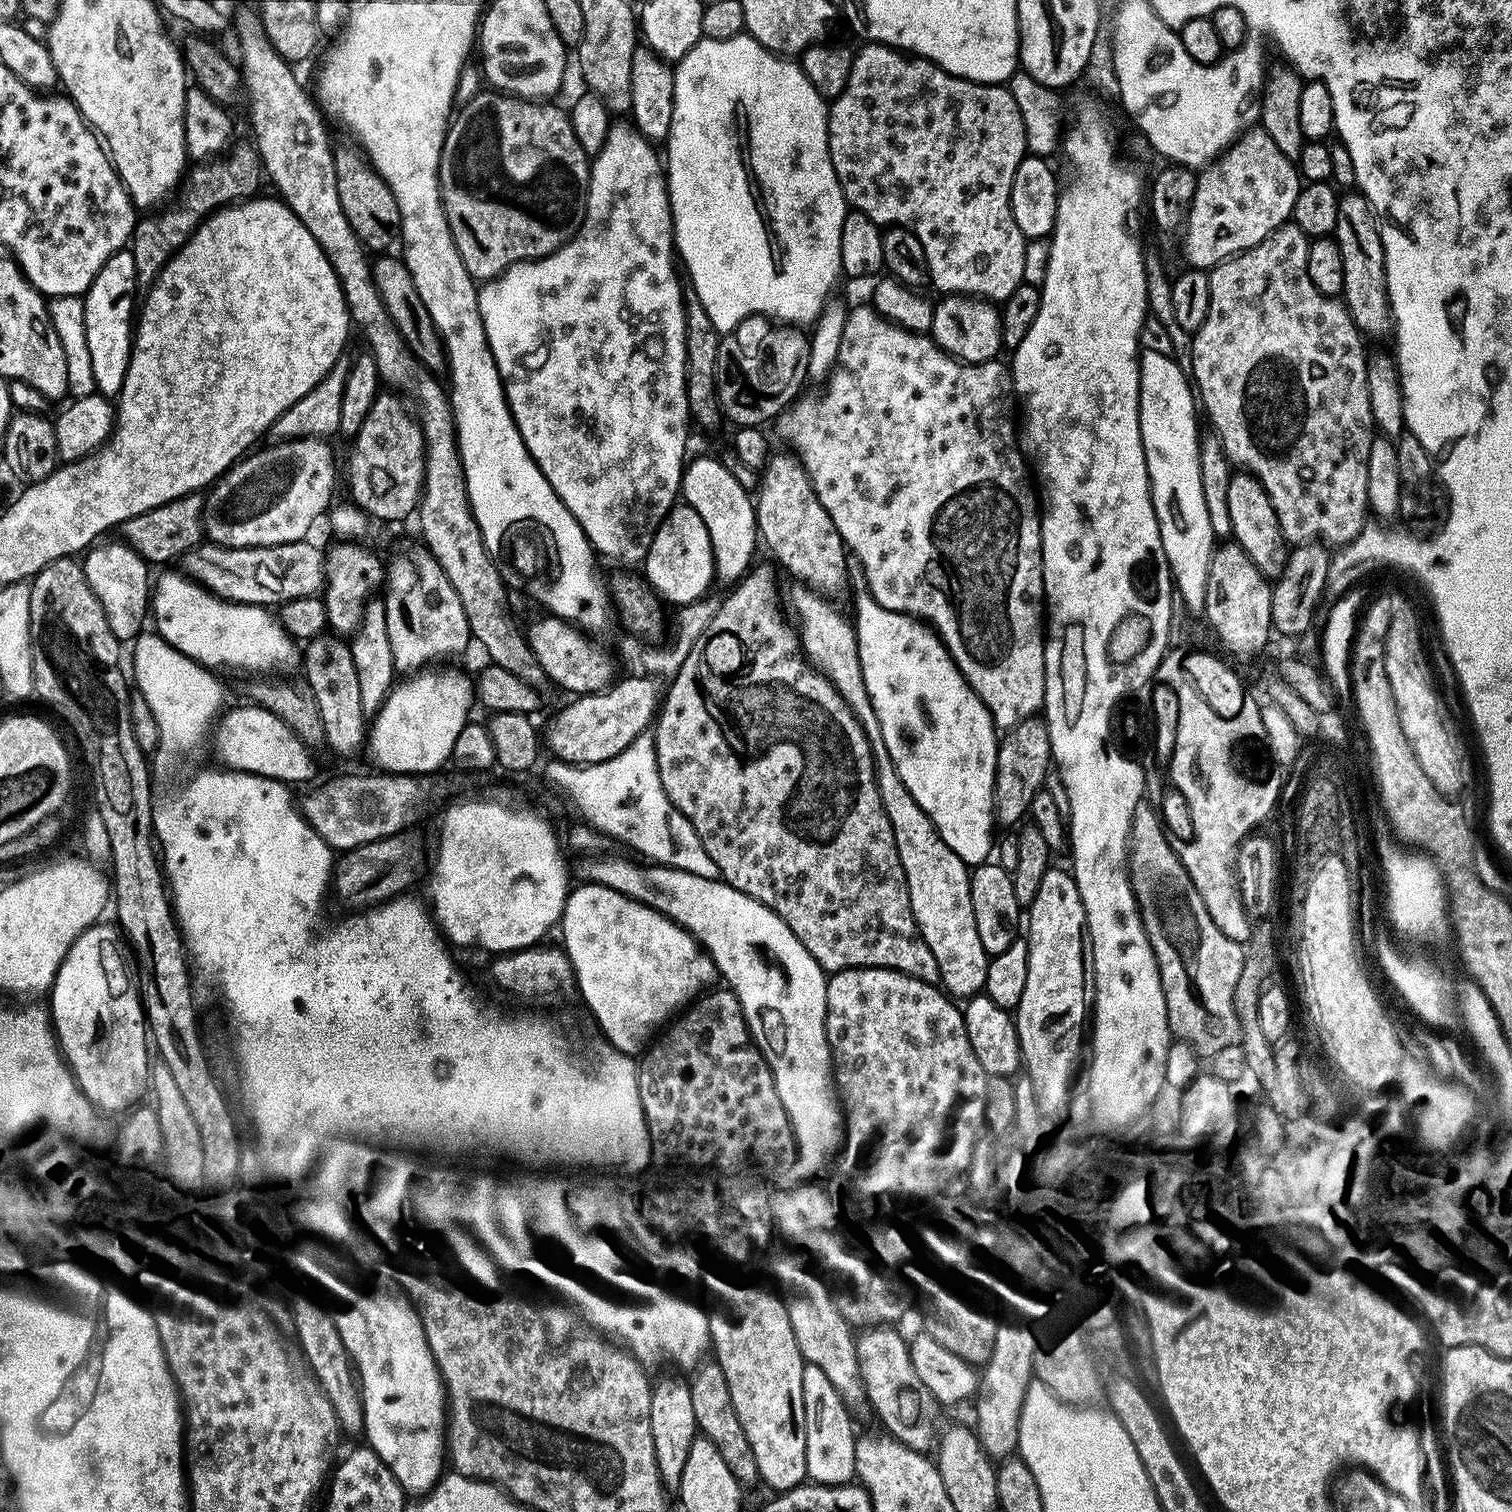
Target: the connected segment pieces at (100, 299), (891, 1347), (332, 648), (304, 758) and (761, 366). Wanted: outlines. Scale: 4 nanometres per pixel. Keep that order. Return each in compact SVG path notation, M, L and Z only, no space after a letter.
M121 250L111 256L106 262L106 266L102 266L102 270L98 270L94 282L82 297L84 317L86 318L86 346L90 346L90 362L94 365L96 392L109 398L119 397L122 382L126 382L126 370L130 366L134 339L134 308L132 312L132 303L136 300L136 288L138 289L138 281L134 258L131 251Z
M877 1326L875 1328L869 1328L861 1331L859 1335L856 1336L858 1366L860 1367L860 1373L862 1374L864 1389L868 1395L867 1407L869 1409L873 1408L873 1410L876 1411L877 1418L884 1423L883 1431L887 1433L887 1435L893 1436L894 1439L896 1439L898 1442L902 1442L910 1450L928 1454L935 1449L938 1443L938 1427L936 1428L936 1423L938 1423L940 1420L940 1412L942 1412L942 1408L941 1405L937 1404L934 1394L930 1394L930 1390L926 1390L926 1386L922 1386L922 1378L918 1378L918 1374L914 1374L914 1362L910 1362L910 1354L908 1353L908 1340L905 1339L905 1337L900 1337L899 1334L895 1332L896 1330L897 1329L892 1326Z
M336 634L318 635L303 645L302 672L303 668L303 679L314 694L318 714L322 714L327 751L332 751L344 760L354 759L366 748L366 717L362 710L358 673L354 668L349 645Z
M259 706L248 707L252 708L230 709L231 707L229 707L219 717L218 723L215 725L216 756L224 763L221 765L233 772L250 772L253 776L265 776L271 780L281 781L288 786L300 784L303 780L310 779L316 772L315 766L312 765L313 753L293 734L290 726L286 726L286 722L282 722L282 718L278 718L270 710Z
M748 316L738 327L732 332L721 335L720 345L718 346L718 358L716 359L716 393L718 394L718 402L720 410L725 421L733 420L733 425L742 428L755 428L764 426L764 423L775 421L776 417L791 405L792 401L801 395L800 387L806 384L808 380L808 359L810 358L810 346L812 341L807 331L801 330L799 327L783 322L773 322L766 316Z

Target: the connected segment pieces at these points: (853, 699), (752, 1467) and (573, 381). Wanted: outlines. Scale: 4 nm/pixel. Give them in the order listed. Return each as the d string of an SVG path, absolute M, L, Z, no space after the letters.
M799 582L791 586L793 588L786 592L786 600L792 603L800 647L808 663L836 687L838 694L856 715L872 747L872 757L876 763L876 789L882 798L886 818L890 818L890 826L894 830L894 842L898 846L898 858L906 874L906 886L916 925L920 927L920 936L926 946L930 946L930 954L934 954L934 962L938 962L940 984L949 997L967 1002L983 993L990 959L988 951L982 946L982 938L978 938L978 926L974 926L974 906L970 902L968 881L969 865L964 864L962 858L958 858L958 854L946 846L946 842L942 842L934 822L930 822L922 806L914 802L914 794L906 790L906 782L898 778L898 770L886 750L886 742L878 726L878 714L874 714L874 706L862 678L853 621L849 617L847 620L828 601L831 599L827 595L814 592Z
M715 1362L697 1364L688 1380L688 1389L699 1435L714 1442L718 1455L726 1461L730 1474L734 1474L740 1485L757 1483L760 1480L758 1462L754 1462L754 1449L746 1438L746 1430L742 1430L742 1422L738 1422L738 1414L734 1414L734 1402L730 1402L730 1386L726 1383L726 1374L722 1374L722 1366Z
M612 122L612 123L609 123L609 126L608 126L608 133L607 133L607 134L606 134L606 142L602 142L602 150L598 150L598 154L597 154L597 155L596 155L596 156L593 156L593 157L591 157L591 160L590 160L590 171L589 171L589 174L588 174L588 205L587 205L587 206L586 206L586 214L585 214L585 215L584 215L584 221L583 221L583 222L582 222L582 226L581 226L581 227L580 227L580 229L579 229L579 230L577 230L577 231L576 231L576 234L575 234L575 236L573 236L573 237L572 237L572 239L570 239L570 240L567 240L567 242L566 242L566 243L564 243L564 244L563 244L563 246L561 246L561 247L560 247L560 248L559 248L559 249L558 249L558 251L556 251L556 252L555 252L555 253L554 253L554 254L550 254L550 255L549 255L549 256L543 256L543 258L542 258L542 259L541 259L541 260L523 260L523 261L522 261L522 262L521 262L521 263L520 263L520 264L511 264L511 266L509 266L509 267L508 267L508 268L507 268L507 269L506 269L506 271L505 271L505 272L503 272L503 274L502 274L502 275L501 275L501 276L498 276L498 277L496 277L496 279L495 279L495 280L493 280L493 281L491 281L491 282L484 282L484 283L481 283L481 284L480 284L480 285L479 285L479 288L478 288L478 306L479 306L479 307L480 307L480 313L481 313L481 314L482 314L482 322L483 322L483 323L484 323L484 329L485 329L485 330L486 330L486 338L487 338L487 339L488 339L488 345L489 345L489 346L490 346L490 350L491 350L491 351L492 351L492 353L493 353L493 354L494 354L494 362L495 362L495 363L496 363L496 365L497 365L497 366L498 366L498 374L499 374L499 375L500 375L500 377L501 377L501 378L502 378L502 379L503 379L503 380L504 380L504 396L505 396L505 397L506 397L506 399L508 399L508 408L509 408L509 409L510 409L510 410L511 410L511 411L512 411L512 417L513 417L513 418L514 418L514 422L515 422L515 423L516 423L516 425L517 425L517 426L518 426L518 430L519 430L519 431L520 431L520 433L521 433L521 434L522 434L522 438L523 438L523 439L524 439L524 445L526 445L526 446L527 446L527 447L528 447L528 453L529 453L529 454L531 454L531 456L532 456L532 457L533 457L533 458L534 458L534 462L535 462L535 463L536 463L536 464L537 464L537 466L538 466L538 467L539 467L539 468L540 468L540 469L541 469L541 470L542 470L542 474L543 474L543 475L544 475L544 477L545 477L545 478L546 478L546 479L547 479L547 480L548 480L548 481L549 481L549 482L550 482L550 486L551 486L551 487L552 487L552 488L553 488L553 490L555 490L555 492L556 492L556 493L557 493L557 494L558 494L558 498L559 498L559 499L560 499L560 500L561 500L561 502L562 502L562 503L564 503L564 505L565 505L565 506L566 506L566 507L568 507L568 509L569 509L569 510L570 510L570 514L574 514L574 518L575 518L575 519L576 519L576 521L577 521L577 522L578 522L578 526L582 526L582 530L583 530L583 531L584 531L584 537L586 537L586 538L587 538L587 539L588 539L588 542L589 542L589 544L591 544L591 545L592 545L592 547L593 547L593 549L595 549L595 551L596 551L596 552L597 552L597 553L599 553L599 555L600 555L600 556L601 556L601 557L603 557L603 556L602 556L602 555L604 555L604 556L605 556L605 558L606 558L606 559L608 559L608 560L613 560L613 562L614 562L614 563L616 563L616 564L620 564L620 565L616 565L616 566L632 566L632 565L628 565L628 564L636 564L636 565L639 565L639 564L640 564L640 563L641 563L641 562L643 562L643 561L644 561L644 559L645 559L645 558L646 558L646 554L647 554L647 553L648 553L648 551L649 551L649 550L650 550L650 542L651 542L651 541L652 541L652 539L653 539L653 538L654 538L654 534L655 534L655 533L656 533L656 531L657 531L657 530L658 530L658 526L659 526L659 525L660 525L660 524L661 524L661 522L662 522L662 521L664 521L664 517L665 517L665 516L667 516L667 514L668 514L668 511L669 511L669 510L670 510L670 509L672 509L672 505L673 505L673 504L675 504L675 503L677 503L677 500L678 500L678 497L679 497L679 496L680 496L680 495L681 495L681 492L682 492L682 481L683 481L683 479L684 479L684 469L685 469L685 467L686 467L686 455L685 455L685 456L684 456L684 451L686 451L686 450L687 450L687 448L688 448L688 424L689 424L689 428L690 428L690 417L689 417L689 414L688 414L688 399L687 399L687 398L686 398L686 382L685 382L685 381L684 381L684 375L685 375L685 374L686 374L686 318L685 318L685 317L684 317L684 294L685 294L685 289L684 289L684 288L683 288L683 287L681 287L681 288L680 288L680 280L679 280L679 278L678 278L678 277L676 277L676 268L677 268L677 272L678 272L678 264L677 264L677 261L676 261L676 260L675 260L675 259L674 259L674 237L673 237L673 235L672 235L672 207L671 207L671 206L670 206L670 202L669 202L669 201L668 201L668 182L667 182L667 179L666 179L666 168L665 168L665 165L664 165L664 164L663 164L663 163L662 163L662 156L661 156L661 153L660 153L660 156L659 156L659 154L658 154L658 153L656 153L656 148L657 148L657 145L656 145L656 144L655 144L655 143L653 143L653 141L650 141L650 140L647 140L647 138L646 138L646 137L645 137L645 136L643 136L643 135L642 135L642 133L641 133L641 132L640 132L640 131L639 131L639 130L638 130L638 129L637 129L637 128L636 128L636 126L635 126L635 124L633 124L633 123L631 123L631 122L625 122L625 124L616 124L616 122Z

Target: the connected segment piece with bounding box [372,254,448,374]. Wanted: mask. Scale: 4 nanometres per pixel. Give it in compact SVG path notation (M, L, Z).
M384 254L372 265L372 277L378 286L378 294L406 346L416 355L417 360L433 374L440 374L447 369L448 358L444 354L444 343L434 326L434 318L430 318L430 310L426 310L422 298L418 298L418 290L414 286L414 278L404 264L403 259Z

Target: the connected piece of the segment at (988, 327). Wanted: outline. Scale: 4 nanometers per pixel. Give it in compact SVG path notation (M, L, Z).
M948 294L941 300L944 301L932 309L930 335L943 352L949 352L955 360L963 360L966 364L981 364L1001 355L1000 308L993 301L959 294Z

